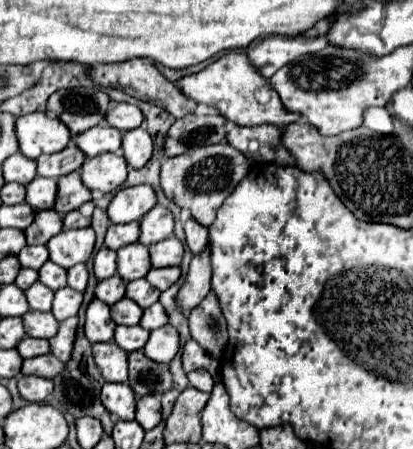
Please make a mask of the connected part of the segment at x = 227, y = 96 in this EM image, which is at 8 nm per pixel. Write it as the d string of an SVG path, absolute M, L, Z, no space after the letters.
M229 51L211 65L207 65L203 71L195 75L187 75L175 81L179 91L193 99L195 103L205 103L209 107L215 107L227 121L235 125L263 125L271 123L277 127L285 127L299 119L299 115L287 111L277 95L277 91L265 81L259 71L247 61L245 53Z

